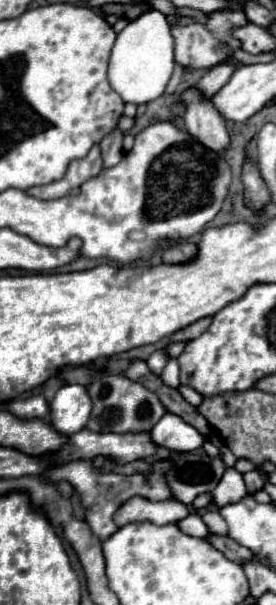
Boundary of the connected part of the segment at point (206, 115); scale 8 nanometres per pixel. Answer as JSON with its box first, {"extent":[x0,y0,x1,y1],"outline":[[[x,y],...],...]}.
{"extent":[182,88,230,152],"outline":[[[194,88],[182,92],[182,100],[186,104],[184,124],[188,134],[212,152],[226,152],[230,148],[230,132],[212,102],[202,98],[200,92]]]}

